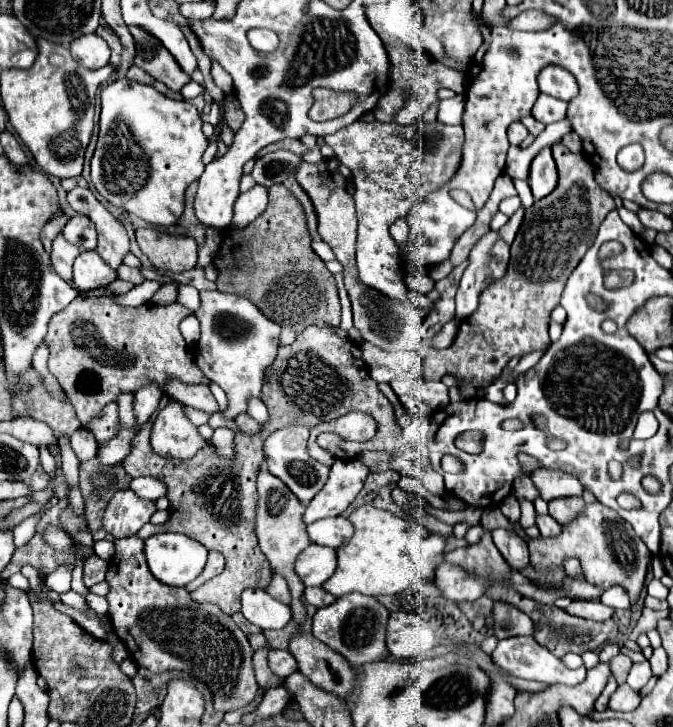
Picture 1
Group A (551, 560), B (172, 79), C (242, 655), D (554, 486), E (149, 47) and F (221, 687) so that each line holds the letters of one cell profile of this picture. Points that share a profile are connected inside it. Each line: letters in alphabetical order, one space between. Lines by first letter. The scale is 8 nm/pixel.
A
B E
C F
D

